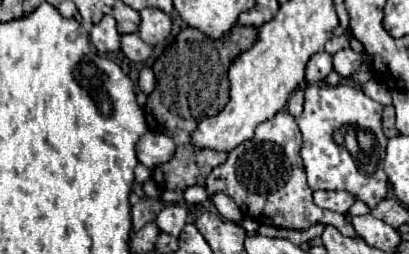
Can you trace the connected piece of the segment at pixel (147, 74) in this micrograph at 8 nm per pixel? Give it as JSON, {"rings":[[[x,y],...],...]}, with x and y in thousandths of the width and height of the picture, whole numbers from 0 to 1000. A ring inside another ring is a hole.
{"rings":[[[350,268],[345,291],[340,291],[340,354],[345,354],[350,370],[369,370],[369,362],[374,362],[374,339],[379,339],[374,276],[369,276],[369,268]]]}

